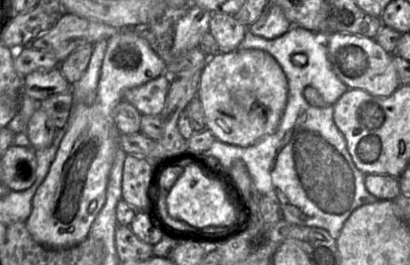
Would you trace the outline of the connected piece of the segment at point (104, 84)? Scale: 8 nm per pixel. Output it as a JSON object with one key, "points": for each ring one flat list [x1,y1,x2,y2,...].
{"points":[[138,29,120,30,107,40,95,101,91,105,72,104,55,159,33,197,26,227,33,239,47,248,71,248,88,237,106,202,109,175,119,147,119,131,114,123,113,110,123,100,127,89,166,73,166,63]]}

